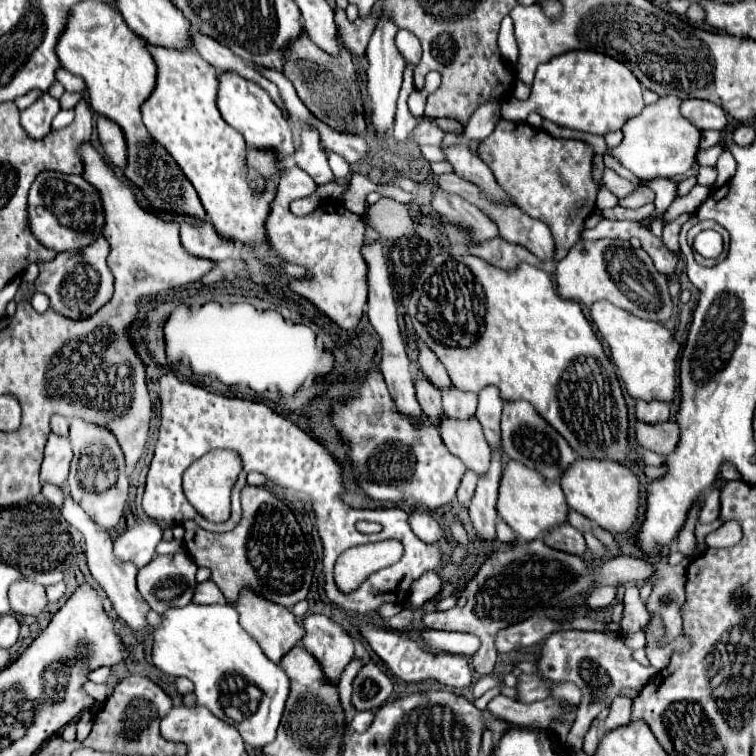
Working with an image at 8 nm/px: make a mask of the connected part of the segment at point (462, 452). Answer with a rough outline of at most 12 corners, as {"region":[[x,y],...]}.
{"region":[[439,418],[451,454],[475,474],[489,468],[491,448],[477,418]]}

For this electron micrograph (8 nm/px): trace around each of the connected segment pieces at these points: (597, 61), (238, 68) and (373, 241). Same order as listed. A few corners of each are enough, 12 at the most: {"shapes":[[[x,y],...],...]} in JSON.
{"shapes":[[[599,52],[541,64],[525,102],[559,126],[605,136],[641,114],[641,84]],[[191,30],[195,52],[217,72],[257,82],[283,108],[277,86],[217,40]],[[367,226],[369,322],[381,372],[405,414],[419,418],[413,368],[397,324],[381,238]]]}

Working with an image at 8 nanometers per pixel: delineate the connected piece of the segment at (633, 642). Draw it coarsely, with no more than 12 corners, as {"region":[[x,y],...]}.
{"region":[[623,634],[625,646],[631,650],[645,646],[645,634]]}

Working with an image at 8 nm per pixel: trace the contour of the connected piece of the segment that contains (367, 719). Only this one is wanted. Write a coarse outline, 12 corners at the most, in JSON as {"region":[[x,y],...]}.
{"region":[[372,711],[356,713],[351,727],[362,733],[373,721]]}

